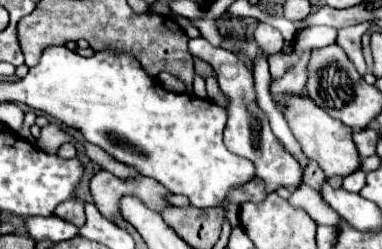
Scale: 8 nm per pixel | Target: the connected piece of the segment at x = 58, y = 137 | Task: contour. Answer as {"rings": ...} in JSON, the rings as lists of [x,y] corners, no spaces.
{"rings":[[[50,122],[48,126],[42,128],[42,134],[40,134],[40,146],[46,150],[46,152],[56,152],[62,144],[66,142],[72,142],[72,136],[68,132],[64,132],[58,124]]]}

